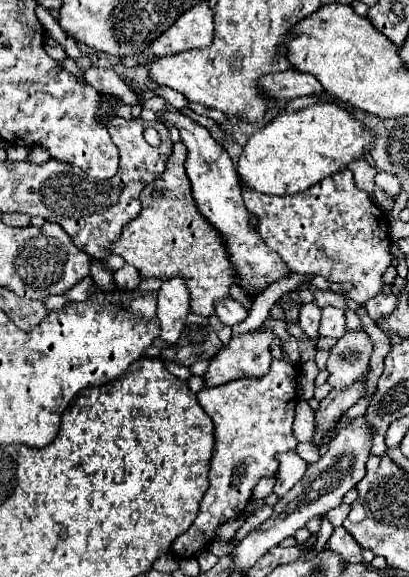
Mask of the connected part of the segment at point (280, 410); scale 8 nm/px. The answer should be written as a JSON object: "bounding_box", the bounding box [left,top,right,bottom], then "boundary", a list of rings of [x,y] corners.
{"bounding_box":[172,355,300,557],"boundary":[[[282,355],[282,359],[272,359],[270,369],[264,377],[236,379],[228,385],[202,389],[198,401],[202,409],[210,415],[214,423],[214,451],[210,459],[210,487],[200,501],[200,511],[192,527],[176,537],[172,551],[176,557],[194,557],[204,543],[214,541],[216,529],[226,521],[244,511],[250,501],[252,489],[264,477],[276,477],[278,455],[294,451],[298,441],[292,433],[294,409],[296,409],[296,383],[300,367]]]}

